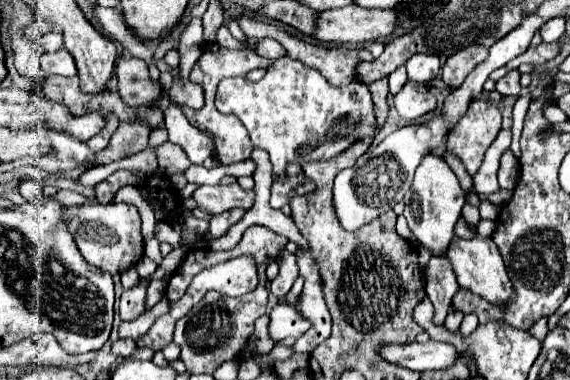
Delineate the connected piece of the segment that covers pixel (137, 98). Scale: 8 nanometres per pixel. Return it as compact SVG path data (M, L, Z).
M120 59L116 65L116 87L118 95L128 107L154 105L162 93L160 81L152 81L148 67L142 59Z

